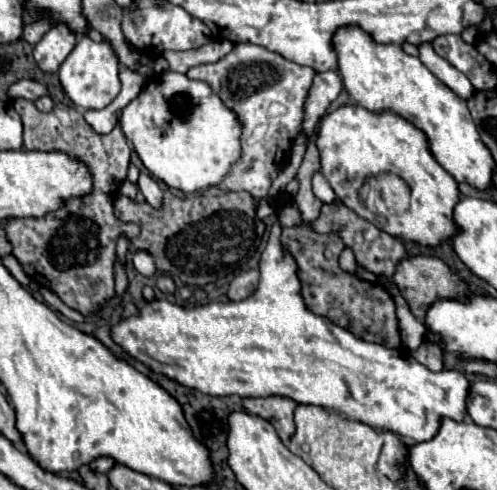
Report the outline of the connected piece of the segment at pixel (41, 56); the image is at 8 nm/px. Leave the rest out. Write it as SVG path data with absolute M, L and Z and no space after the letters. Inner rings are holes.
M56 24L36 44L34 60L42 72L54 74L58 72L66 56L72 52L74 44L76 44L76 36L64 24Z

